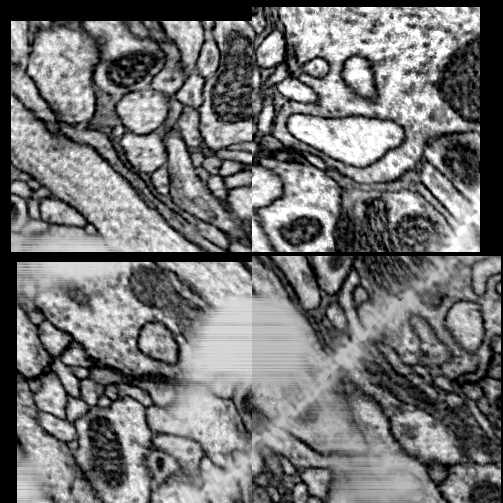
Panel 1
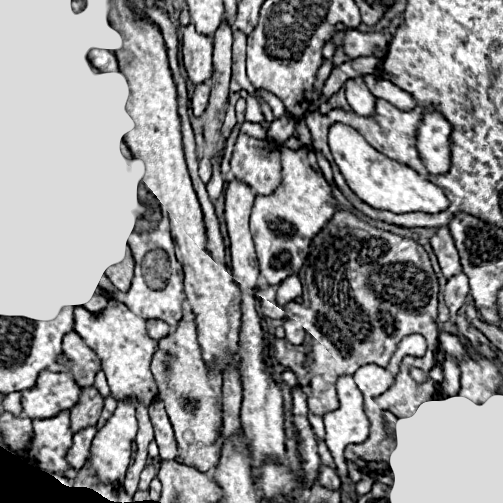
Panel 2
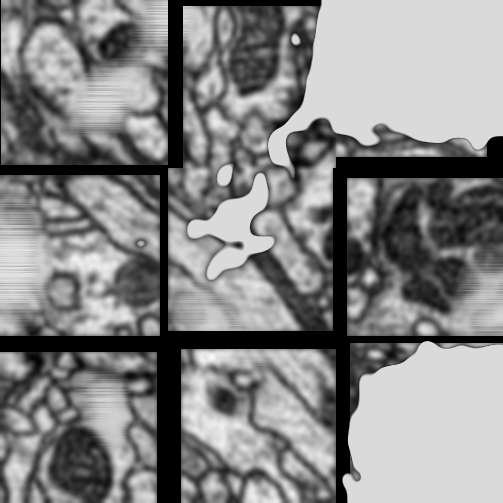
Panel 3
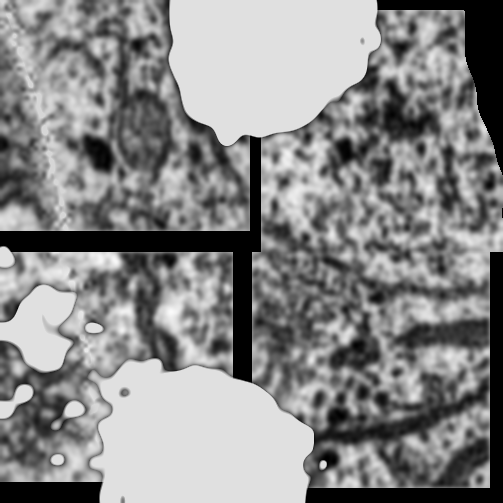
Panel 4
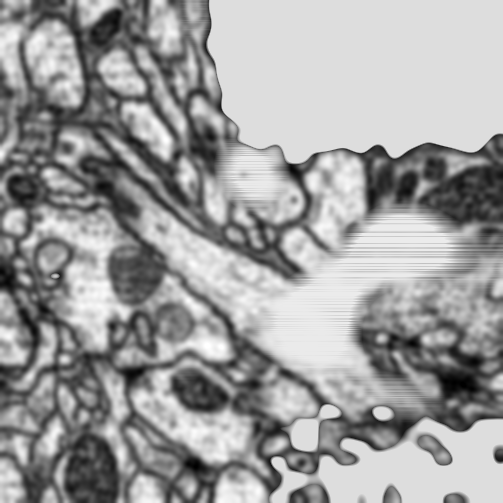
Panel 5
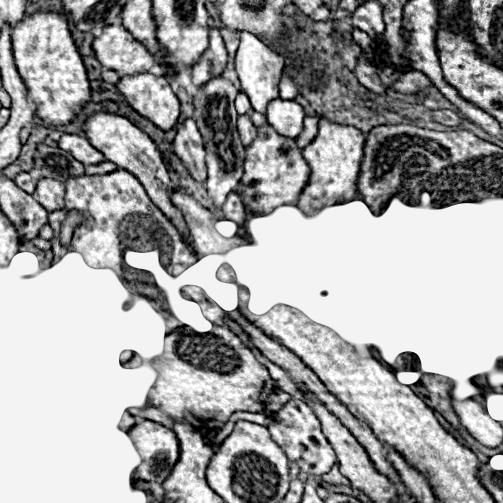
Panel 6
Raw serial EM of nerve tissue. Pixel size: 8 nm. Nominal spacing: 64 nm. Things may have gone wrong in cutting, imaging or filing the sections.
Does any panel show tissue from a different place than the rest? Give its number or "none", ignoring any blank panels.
4

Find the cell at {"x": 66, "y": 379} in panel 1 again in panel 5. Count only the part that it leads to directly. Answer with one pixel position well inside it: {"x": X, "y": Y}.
{"x": 67, "y": 401}

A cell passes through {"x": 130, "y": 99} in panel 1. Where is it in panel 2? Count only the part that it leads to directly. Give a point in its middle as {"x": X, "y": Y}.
{"x": 206, "y": 5}

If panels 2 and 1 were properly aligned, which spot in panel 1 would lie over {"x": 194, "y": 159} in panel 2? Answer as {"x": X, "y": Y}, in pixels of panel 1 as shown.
{"x": 193, "y": 232}

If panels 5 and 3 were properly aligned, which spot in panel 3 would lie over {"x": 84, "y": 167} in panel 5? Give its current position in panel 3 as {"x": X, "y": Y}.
{"x": 76, "y": 191}

